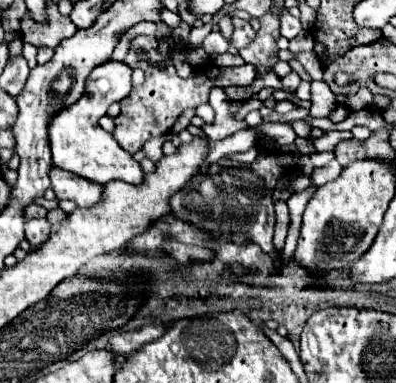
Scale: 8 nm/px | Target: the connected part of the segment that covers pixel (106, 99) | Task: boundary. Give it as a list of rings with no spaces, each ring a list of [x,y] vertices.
[[[108,61],[106,65],[98,65],[94,73],[90,73],[90,77],[86,79],[88,87],[84,95],[70,107],[64,107],[62,111],[50,117],[48,139],[52,149],[52,161],[56,167],[72,171],[96,183],[108,183],[110,179],[120,179],[134,185],[142,183],[140,163],[128,151],[124,151],[110,133],[106,133],[98,125],[100,117],[106,115],[108,107],[114,102],[121,101],[130,93],[132,89],[130,77],[132,77],[132,67],[128,67],[122,61]]]

